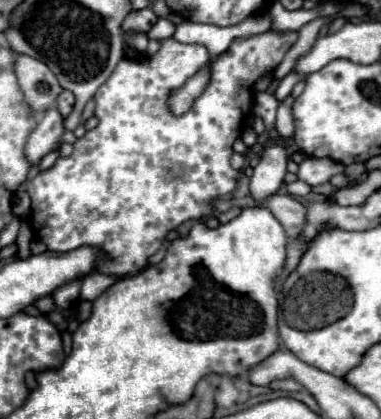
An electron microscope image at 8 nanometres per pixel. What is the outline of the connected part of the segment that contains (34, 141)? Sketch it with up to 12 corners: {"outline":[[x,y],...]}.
{"outline":[[55,107],[29,135],[25,155],[37,165],[57,143],[75,143]]}

